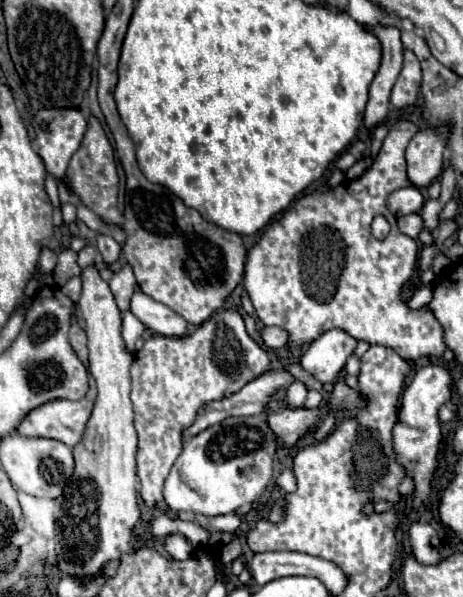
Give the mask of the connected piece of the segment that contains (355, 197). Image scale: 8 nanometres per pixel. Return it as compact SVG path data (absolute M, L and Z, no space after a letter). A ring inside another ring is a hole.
M396 122L390 126L380 154L372 168L368 168L358 180L352 180L346 186L336 186L328 192L318 188L314 194L298 198L282 216L274 220L264 230L264 240L260 236L248 252L248 270L244 270L244 289L252 296L254 310L266 326L282 326L290 334L294 346L316 340L322 332L340 328L348 332L358 342L382 344L398 352L404 360L416 360L422 356L440 358L446 350L442 340L442 328L428 308L410 310L402 300L402 288L414 278L418 244L414 238L408 238L396 228L396 218L390 216L386 208L386 196L398 188L408 186L406 178L406 160L404 150L418 128L412 122ZM384 214L390 222L390 234L384 240L376 240L370 232L374 216Z

